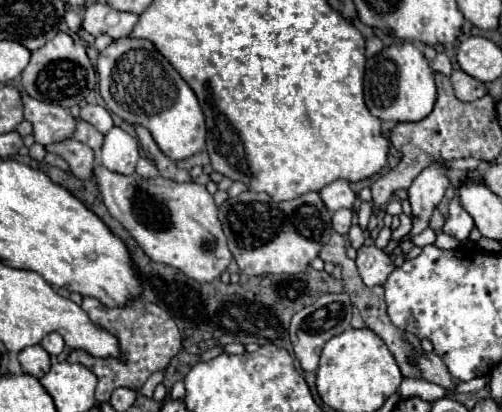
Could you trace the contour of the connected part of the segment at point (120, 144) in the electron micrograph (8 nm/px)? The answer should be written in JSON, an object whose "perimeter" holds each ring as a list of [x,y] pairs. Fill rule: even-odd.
{"perimeter":[[[113,126],[101,146],[101,164],[119,174],[133,174],[139,160],[139,142],[125,130]]]}

